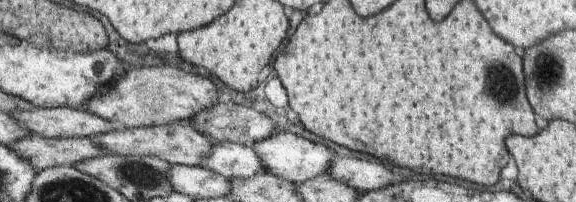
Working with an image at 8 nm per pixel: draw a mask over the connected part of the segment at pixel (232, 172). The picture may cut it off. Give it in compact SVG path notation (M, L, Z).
M233 142L215 143L201 162L200 166L220 173L229 180L252 178L267 171L255 148Z

